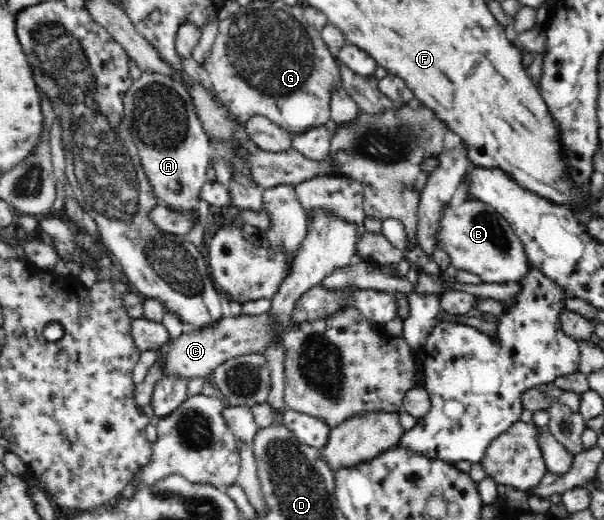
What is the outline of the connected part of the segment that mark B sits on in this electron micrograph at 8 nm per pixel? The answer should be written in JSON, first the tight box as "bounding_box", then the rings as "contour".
{"bounding_box":[436,200,533,283],"contour":[[[464,200],[459,205],[449,203],[436,238],[457,270],[479,275],[484,283],[520,283],[533,269],[513,226],[493,206],[479,200]]]}

